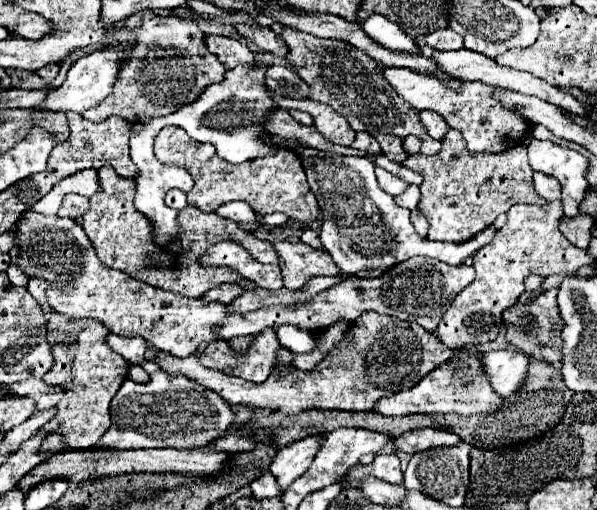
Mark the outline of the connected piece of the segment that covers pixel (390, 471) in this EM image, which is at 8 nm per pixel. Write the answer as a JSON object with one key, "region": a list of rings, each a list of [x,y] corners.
{"region":[[[386,453],[386,455],[376,455],[370,465],[356,465],[348,475],[344,477],[342,485],[350,485],[352,481],[360,481],[366,477],[376,477],[388,483],[402,483],[402,471],[400,471],[400,459],[396,453]]]}

